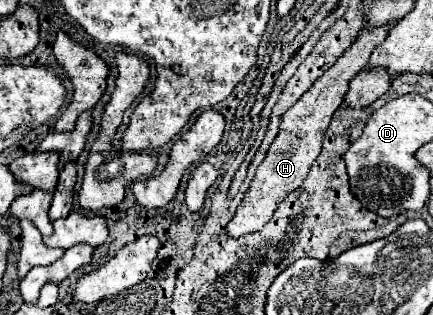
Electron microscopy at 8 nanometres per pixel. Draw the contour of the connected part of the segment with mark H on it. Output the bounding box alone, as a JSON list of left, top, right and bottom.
[226,26,390,238]

